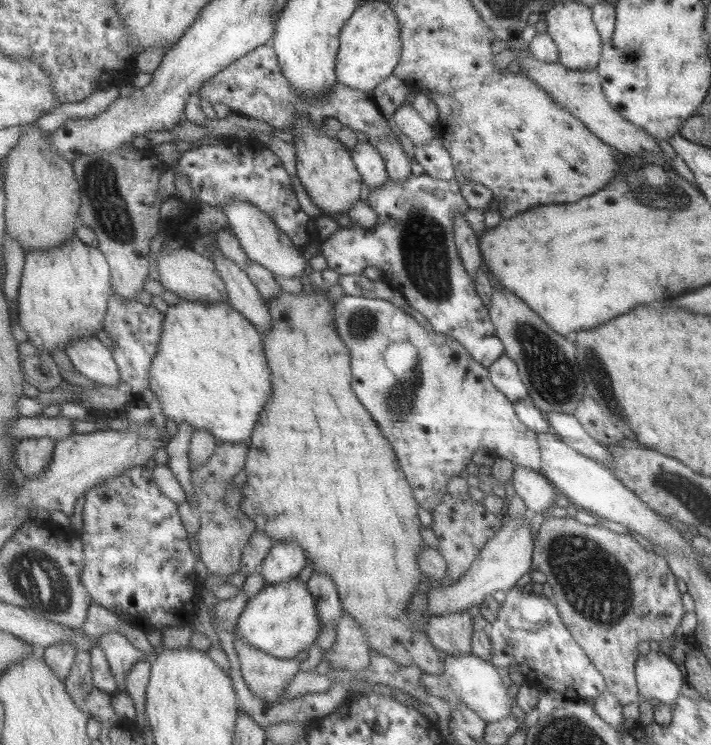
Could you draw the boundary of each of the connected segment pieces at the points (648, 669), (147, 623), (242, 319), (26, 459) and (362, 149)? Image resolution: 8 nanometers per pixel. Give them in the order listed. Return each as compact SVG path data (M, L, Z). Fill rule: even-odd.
M651 650L647 655L639 655L634 672L640 698L656 698L671 706L681 695L682 685L686 682L681 668L663 651Z
M150 466L132 468L108 482L104 480L88 491L86 498L84 526L80 531L86 554L83 582L95 603L145 629L158 628L164 632L170 627L188 627L199 614L198 558L192 550L190 531L182 518L180 504L162 492L154 469Z
M181 298L178 303L170 305L166 313L165 331L160 344L160 354L154 359L151 389L158 395L158 404L163 408L164 414L167 418L174 420L176 424L186 421L194 431L210 431L221 442L248 441L252 440L258 423L261 422L262 413L268 408L268 403L274 395L274 376L269 361L266 352L265 334L256 327L250 317L246 317L244 313L238 311L230 301L207 303L206 301L191 301Z
M50 437L23 439L18 445L18 464L27 478L44 475L54 462L59 440Z
M364 142L358 143L352 151L358 169L364 175L366 189L373 192L388 181L388 171L382 155L378 152L378 147L373 143Z

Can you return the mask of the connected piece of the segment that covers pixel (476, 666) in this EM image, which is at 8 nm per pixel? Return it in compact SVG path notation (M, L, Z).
M470 653L468 655L450 656L444 659L445 672L442 675L425 675L423 686L430 689L434 695L454 702L456 699L464 701L472 711L482 717L487 723L496 721L512 715L511 705L514 703L504 686L497 668L490 661Z

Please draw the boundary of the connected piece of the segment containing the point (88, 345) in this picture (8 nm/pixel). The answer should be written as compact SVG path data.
M98 337L77 338L68 355L75 368L96 384L118 387L122 383L121 368L110 350Z

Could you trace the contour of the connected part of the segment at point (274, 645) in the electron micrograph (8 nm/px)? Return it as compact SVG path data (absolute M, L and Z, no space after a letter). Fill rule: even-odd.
M297 577L289 582L267 585L248 604L248 609L235 628L235 632L241 633L235 635L281 659L305 656L320 638L323 624L317 596L310 590L309 582L302 582Z

